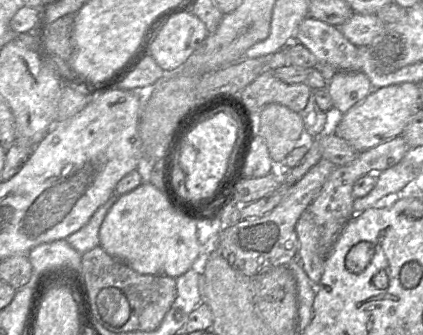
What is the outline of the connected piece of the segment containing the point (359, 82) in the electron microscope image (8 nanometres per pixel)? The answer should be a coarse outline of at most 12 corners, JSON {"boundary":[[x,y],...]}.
{"boundary":[[338,71],[327,86],[342,114],[373,90],[360,71]]}

